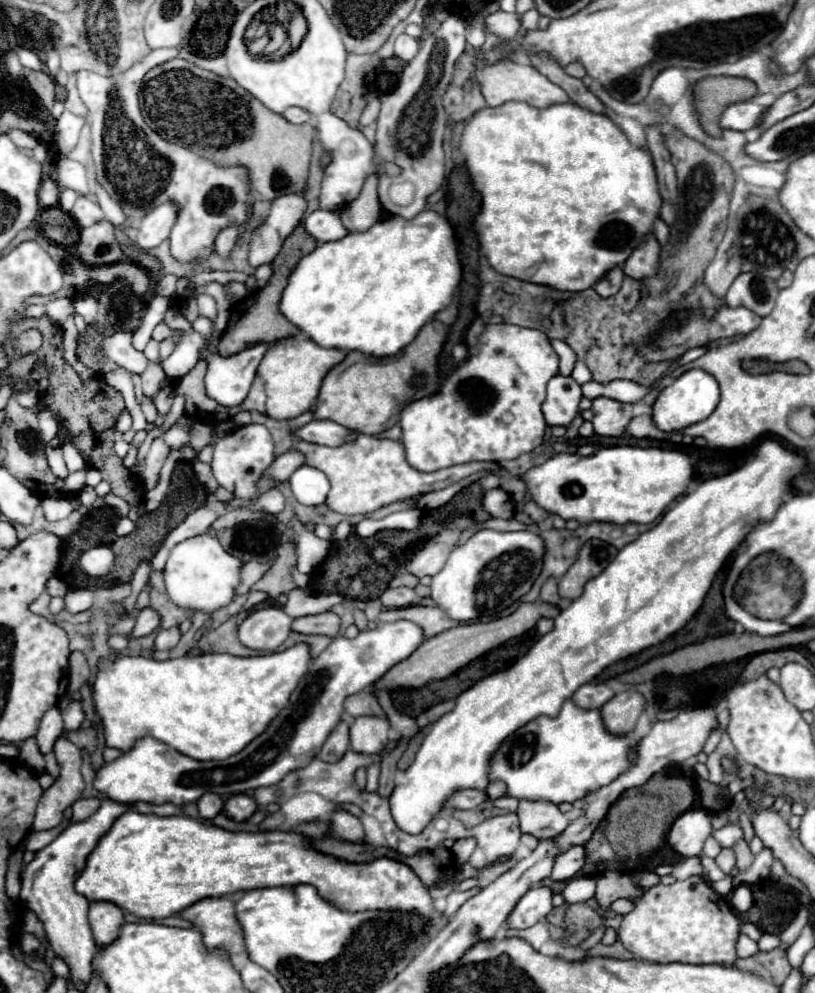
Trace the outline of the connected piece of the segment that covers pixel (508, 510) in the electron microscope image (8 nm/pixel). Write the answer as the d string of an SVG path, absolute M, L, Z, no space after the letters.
M499 487L491 489L491 491L485 491L483 507L489 511L491 517L497 517L497 519L511 519L515 515L513 499Z

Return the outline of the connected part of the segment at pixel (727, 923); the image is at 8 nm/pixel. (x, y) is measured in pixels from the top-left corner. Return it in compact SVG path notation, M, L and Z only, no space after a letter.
M689 877L685 881L677 881L673 885L657 885L647 889L645 897L635 903L635 909L623 917L619 939L627 951L631 951L637 959L647 959L651 963L717 963L717 965L731 965L735 955L735 943L739 937L739 919L731 913L731 905L725 897L715 893L701 877Z

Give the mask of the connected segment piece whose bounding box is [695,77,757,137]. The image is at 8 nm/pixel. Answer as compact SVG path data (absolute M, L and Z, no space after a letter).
M707 77L695 85L695 107L701 117L703 129L711 137L721 137L719 125L721 113L739 101L747 101L757 95L757 85L749 79L737 77Z

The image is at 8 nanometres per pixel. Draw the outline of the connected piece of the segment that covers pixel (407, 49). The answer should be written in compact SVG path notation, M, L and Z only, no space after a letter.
M399 35L395 41L395 57L409 63L419 53L419 41L409 35Z

